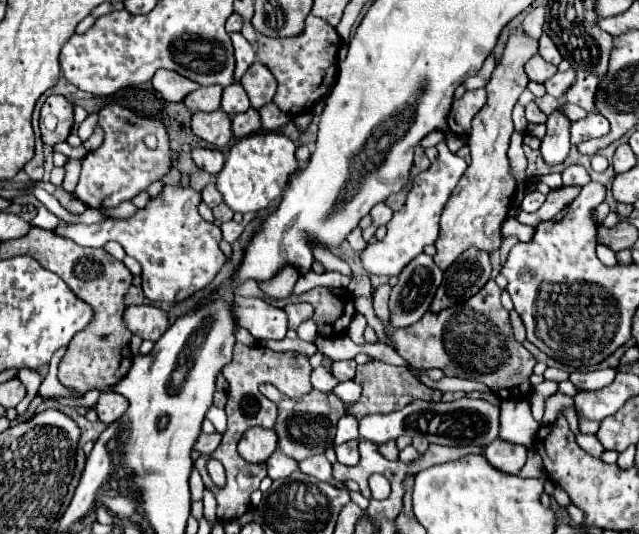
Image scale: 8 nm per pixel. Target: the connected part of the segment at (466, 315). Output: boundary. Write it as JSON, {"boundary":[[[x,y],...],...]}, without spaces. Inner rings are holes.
{"boundary":[[[494,280],[468,298],[464,304],[446,308],[444,312],[428,312],[408,328],[392,328],[388,324],[388,296],[392,286],[380,284],[374,290],[374,312],[386,328],[396,352],[414,368],[440,368],[446,376],[470,378],[486,384],[500,400],[526,400],[530,394],[530,374],[536,364],[532,354],[510,336],[508,312],[500,304],[500,288]]]}

